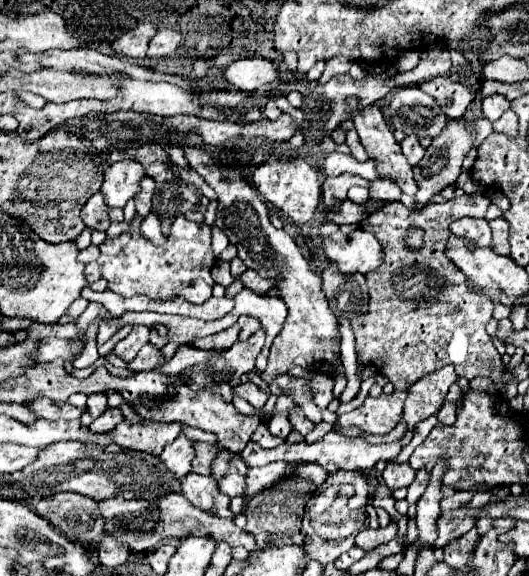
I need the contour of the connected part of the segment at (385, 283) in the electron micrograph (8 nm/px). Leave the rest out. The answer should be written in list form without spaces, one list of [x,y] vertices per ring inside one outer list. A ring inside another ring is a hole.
[[[478,192],[464,194],[462,198],[452,198],[444,204],[430,204],[422,210],[406,208],[402,202],[390,202],[362,220],[362,228],[372,232],[384,246],[384,262],[378,270],[366,274],[366,280],[370,282],[370,310],[364,316],[352,320],[352,328],[356,330],[356,352],[362,364],[372,364],[374,370],[382,374],[386,372],[388,380],[398,392],[406,394],[408,384],[422,380],[426,374],[446,364],[452,364],[456,368],[456,374],[468,380],[486,376],[492,382],[500,382],[500,376],[504,376],[506,372],[502,354],[494,348],[492,338],[486,332],[486,324],[490,322],[494,310],[492,300],[488,300],[488,296],[484,296],[482,292],[468,288],[468,278],[464,276],[464,272],[460,272],[460,268],[456,268],[452,260],[444,256],[446,240],[450,236],[450,222],[464,216],[484,218],[488,204],[490,198]],[[412,228],[420,228],[424,232],[424,246],[416,252],[412,252],[408,244],[404,244]]]

